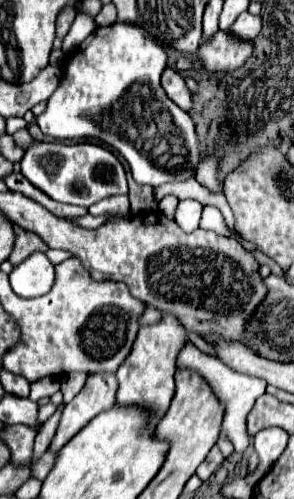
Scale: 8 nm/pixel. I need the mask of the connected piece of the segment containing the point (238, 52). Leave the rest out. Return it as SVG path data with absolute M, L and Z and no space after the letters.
M217 31L209 41L205 41L199 51L197 59L205 71L233 71L239 69L253 53L253 41L239 39L229 31Z

